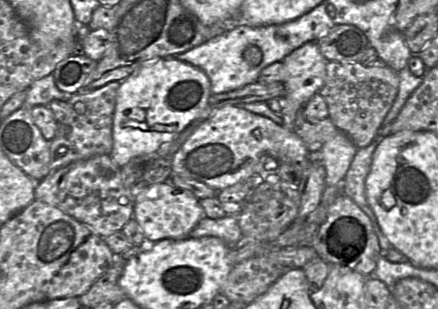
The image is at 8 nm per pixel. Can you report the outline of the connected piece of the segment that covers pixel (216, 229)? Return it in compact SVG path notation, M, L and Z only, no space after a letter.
M227 214L219 219L203 217L190 232L190 238L212 236L221 239L227 245L236 244L242 236L236 216Z

